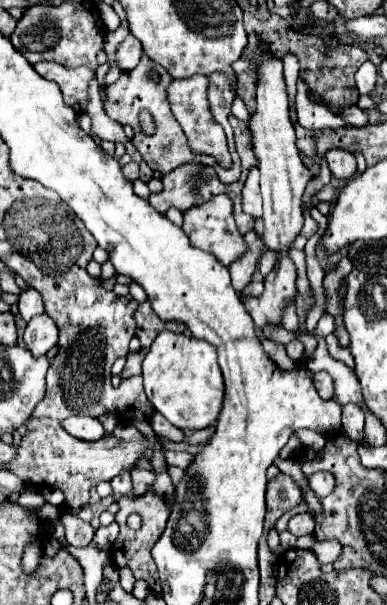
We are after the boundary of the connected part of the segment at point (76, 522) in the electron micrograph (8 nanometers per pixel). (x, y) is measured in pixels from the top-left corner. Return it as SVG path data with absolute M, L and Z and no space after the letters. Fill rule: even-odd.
M64 512L64 516L60 518L60 522L66 528L66 540L70 546L88 546L94 538L94 528L88 522L82 522L76 514L72 512Z

